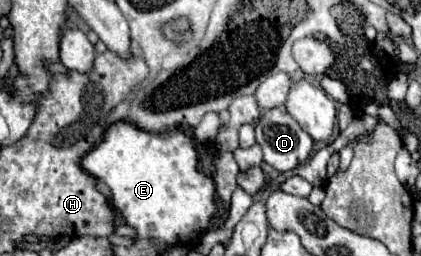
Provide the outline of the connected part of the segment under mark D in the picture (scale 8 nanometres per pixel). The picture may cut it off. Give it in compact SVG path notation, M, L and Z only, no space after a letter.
M284 107L262 111L254 131L256 143L262 147L264 161L280 173L306 163L312 153L312 137L288 115Z

